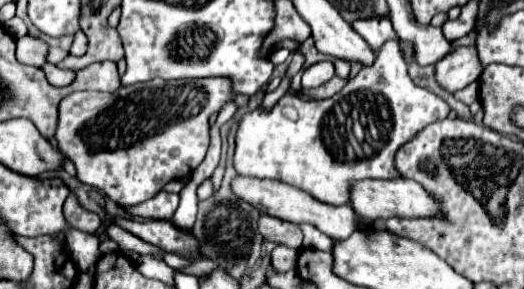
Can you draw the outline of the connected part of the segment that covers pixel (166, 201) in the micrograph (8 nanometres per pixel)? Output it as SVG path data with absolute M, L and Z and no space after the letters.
M159 192L157 196L153 196L151 200L143 202L141 206L127 206L125 212L127 216L135 218L135 216L143 216L143 218L151 218L151 220L169 220L173 216L173 212L179 206L179 194L167 194L167 192Z

